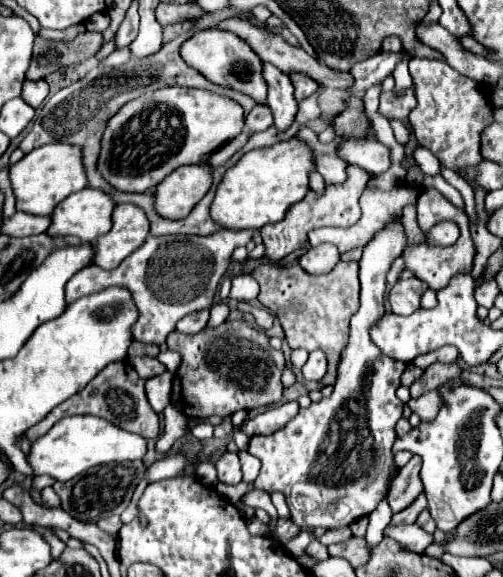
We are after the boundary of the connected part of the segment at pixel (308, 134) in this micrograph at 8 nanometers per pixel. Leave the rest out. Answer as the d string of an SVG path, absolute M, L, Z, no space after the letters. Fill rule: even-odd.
M299 128L295 138L309 144L309 148L313 150L315 168L325 178L327 184L337 184L337 182L345 180L347 162L343 162L337 156L337 144L341 142L341 138L335 138L331 144L321 144L311 128Z

